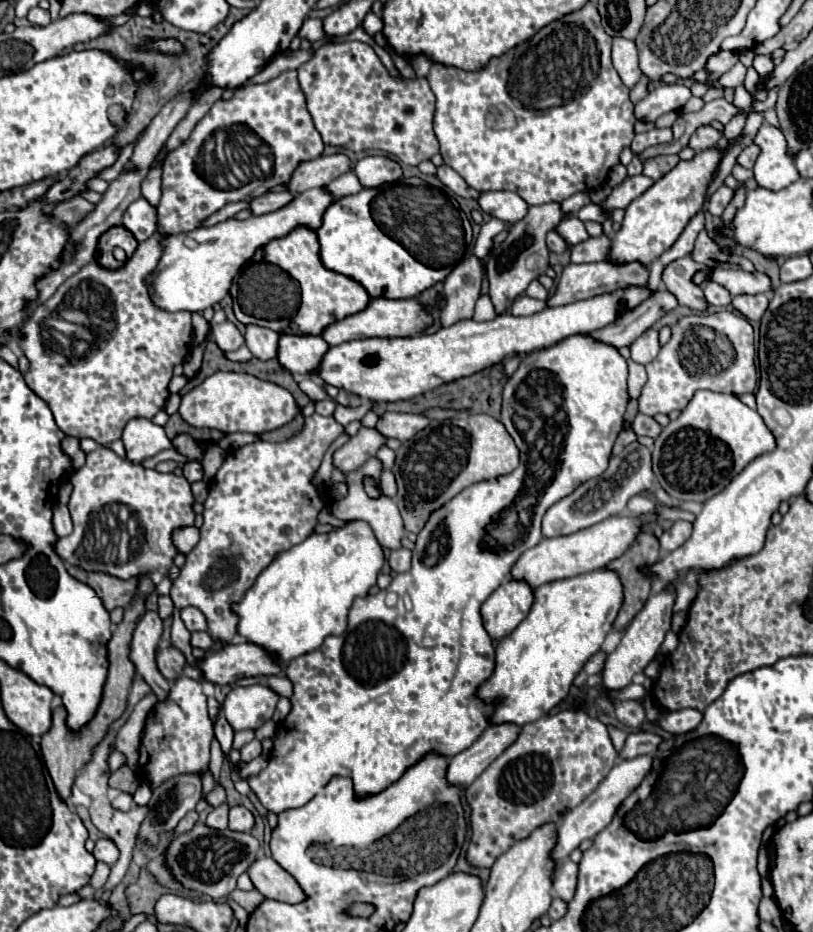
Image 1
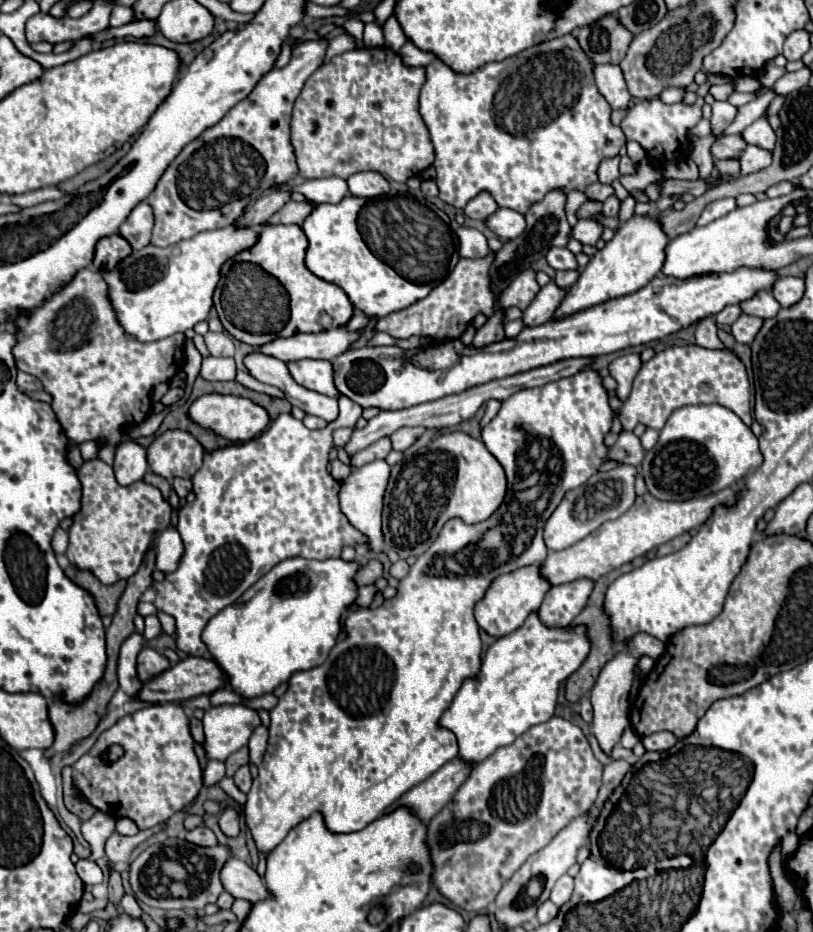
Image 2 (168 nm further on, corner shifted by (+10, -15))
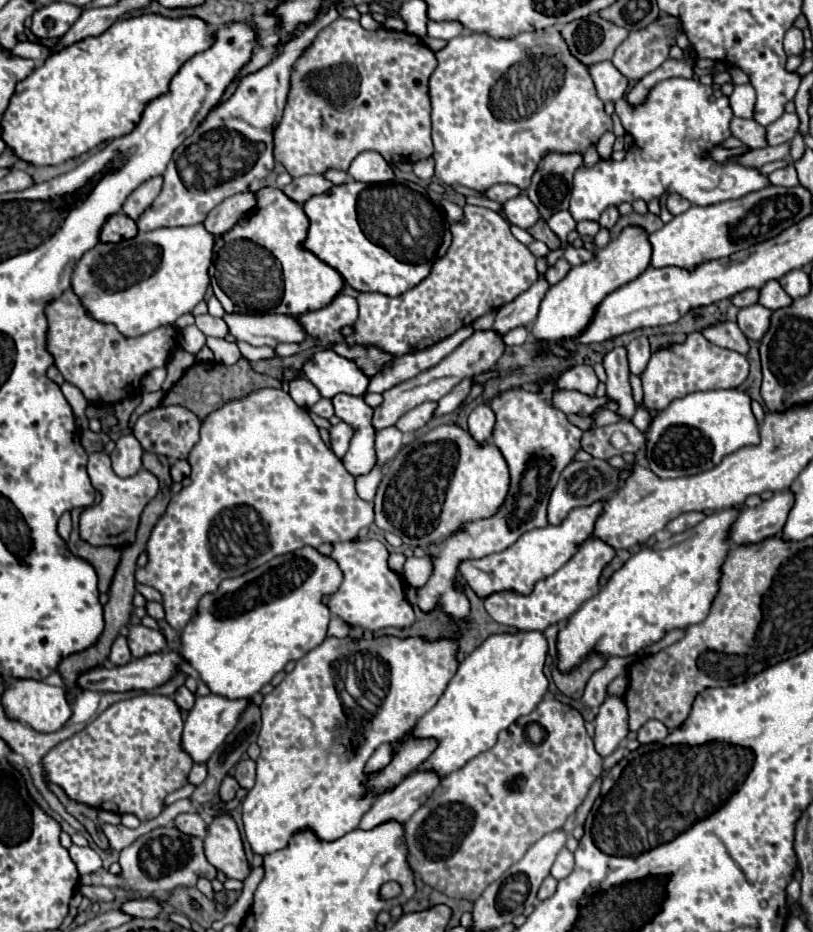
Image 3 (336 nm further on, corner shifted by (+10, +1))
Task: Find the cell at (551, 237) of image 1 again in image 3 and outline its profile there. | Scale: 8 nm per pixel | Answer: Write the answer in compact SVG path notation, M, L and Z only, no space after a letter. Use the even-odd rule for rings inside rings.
M568 244L568 246L564 248L564 258L566 258L572 266L578 266L578 264L582 264L582 262L592 260L592 256L594 256L594 252L588 252L588 250L584 250L584 248L574 248L572 244Z

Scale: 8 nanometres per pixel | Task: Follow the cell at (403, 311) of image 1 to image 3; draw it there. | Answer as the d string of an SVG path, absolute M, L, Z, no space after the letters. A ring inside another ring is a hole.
M224 314L230 334L252 346L278 346L282 342L304 342L308 336L298 318L280 314Z

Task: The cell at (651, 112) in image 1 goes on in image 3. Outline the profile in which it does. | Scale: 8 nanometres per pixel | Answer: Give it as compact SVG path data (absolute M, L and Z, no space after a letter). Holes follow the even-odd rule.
M670 78L656 84L648 98L638 106L632 106L626 98L618 100L616 114L620 116L624 130L634 138L634 144L622 162L600 160L592 168L576 170L570 198L570 214L574 220L598 220L606 206L618 206L620 202L632 202L634 198L650 202L650 198L660 198L666 188L694 206L710 206L742 198L768 186L768 178L754 168L704 160L706 152L730 138L728 124L732 120L728 96L716 100L710 100L710 96L712 88L694 78Z

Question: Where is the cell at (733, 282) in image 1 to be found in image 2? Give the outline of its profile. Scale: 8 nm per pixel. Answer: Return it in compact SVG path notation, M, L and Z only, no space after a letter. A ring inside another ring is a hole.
M758 292L754 298L742 302L740 306L742 306L744 314L752 314L752 316L758 316L764 320L776 316L776 312L782 308L770 292Z

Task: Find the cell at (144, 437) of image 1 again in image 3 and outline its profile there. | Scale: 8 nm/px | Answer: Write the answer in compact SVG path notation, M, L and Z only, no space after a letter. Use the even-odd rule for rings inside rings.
M126 434L122 438L118 438L114 452L110 454L112 458L112 468L120 478L128 478L134 476L140 468L142 468L142 448L140 442L132 436Z

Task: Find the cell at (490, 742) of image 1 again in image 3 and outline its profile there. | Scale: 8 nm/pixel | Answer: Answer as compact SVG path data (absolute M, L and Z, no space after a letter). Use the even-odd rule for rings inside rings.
M432 770L412 772L392 792L384 792L376 798L372 808L362 816L358 828L368 830L392 818L404 824L432 796L440 780L440 774Z

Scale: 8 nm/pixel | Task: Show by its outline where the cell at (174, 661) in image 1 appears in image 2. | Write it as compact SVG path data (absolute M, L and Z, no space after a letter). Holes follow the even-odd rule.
M142 648L138 654L138 678L142 682L148 682L150 678L154 678L156 674L164 672L170 668L170 662L166 656L158 654L154 648Z

